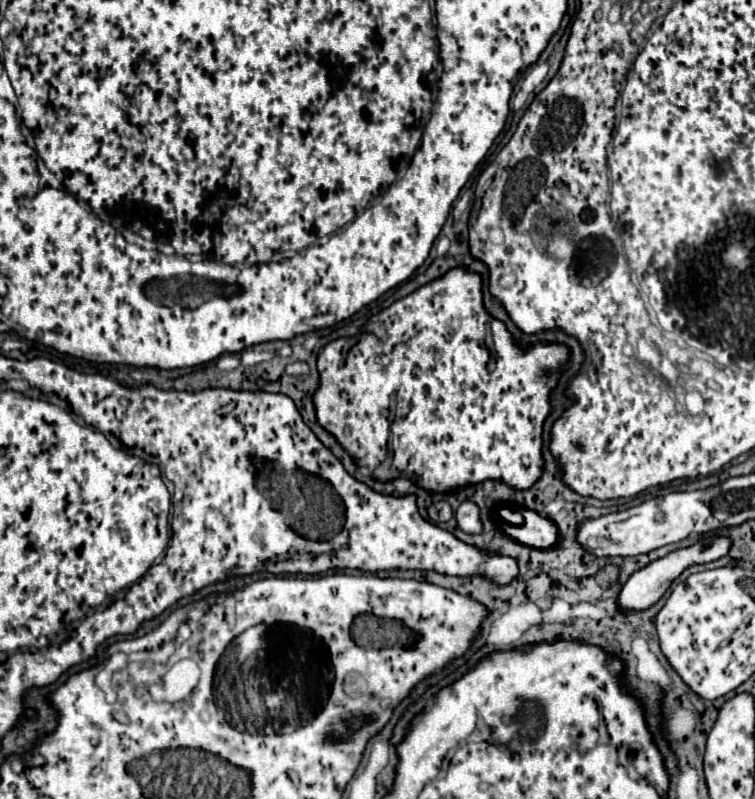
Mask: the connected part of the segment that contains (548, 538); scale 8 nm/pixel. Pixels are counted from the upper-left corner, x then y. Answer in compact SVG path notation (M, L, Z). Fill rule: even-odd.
M522 510L522 516L524 516L524 524L522 526L512 526L512 524L502 524L502 530L518 540L520 544L526 544L526 546L532 546L532 548L540 548L540 550L546 550L546 548L554 548L560 540L560 532L558 532L558 526L532 512L532 510Z

